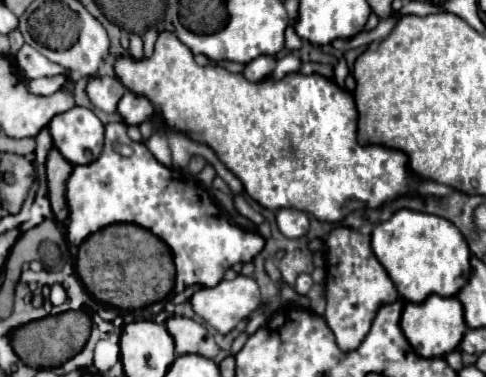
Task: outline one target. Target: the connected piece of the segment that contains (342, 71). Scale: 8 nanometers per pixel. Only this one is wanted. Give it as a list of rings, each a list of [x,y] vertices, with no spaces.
[[[344,57],[338,60],[338,64],[334,69],[335,82],[343,90],[345,90],[345,78],[350,74],[346,60]]]

